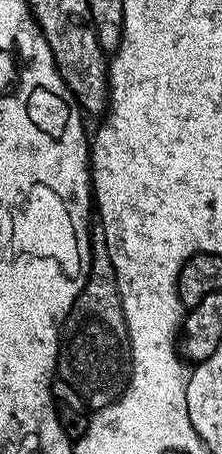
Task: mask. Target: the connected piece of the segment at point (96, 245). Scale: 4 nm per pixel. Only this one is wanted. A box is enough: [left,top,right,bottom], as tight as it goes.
[56,231,130,411]

